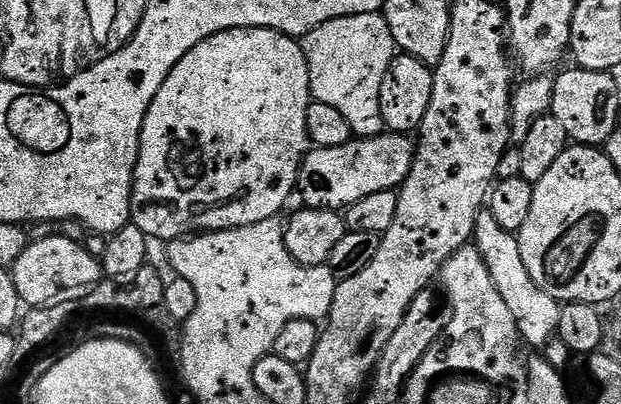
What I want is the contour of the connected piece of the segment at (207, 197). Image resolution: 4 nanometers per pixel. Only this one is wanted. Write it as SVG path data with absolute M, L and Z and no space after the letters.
M229 29L196 43L196 47L192 47L192 51L188 51L188 55L184 55L184 59L180 59L176 67L172 67L168 79L164 79L160 91L156 91L156 99L152 99L146 112L130 200L132 224L140 227L145 236L155 236L169 243L178 237L188 237L216 229L248 227L269 217L278 217L286 205L286 200L295 196L298 172L311 148L308 135L308 107L311 100L308 59L301 44L293 37L285 37L271 29Z

